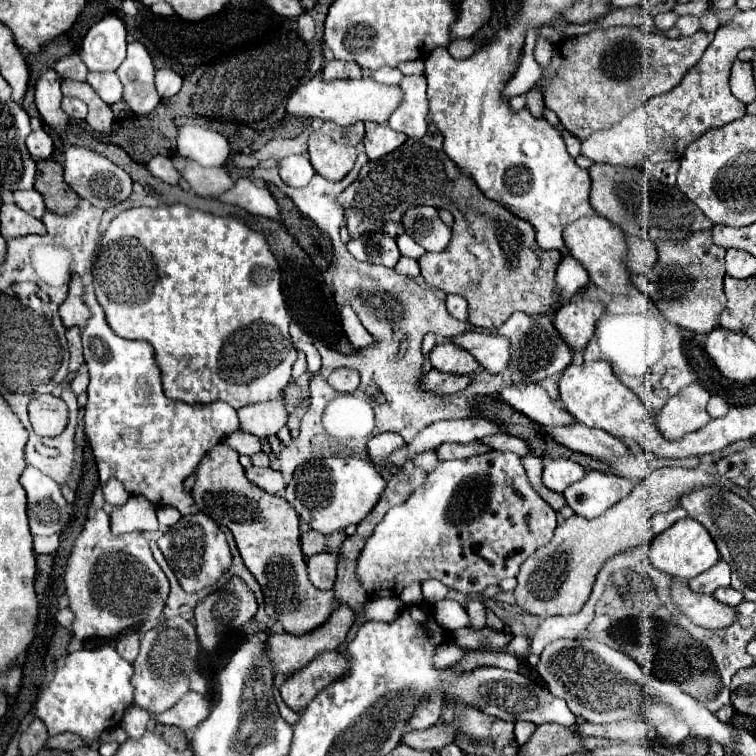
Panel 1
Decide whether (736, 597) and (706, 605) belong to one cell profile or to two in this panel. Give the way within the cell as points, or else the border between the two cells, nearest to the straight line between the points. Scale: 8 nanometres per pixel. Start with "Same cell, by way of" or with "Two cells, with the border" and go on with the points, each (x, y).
Two cells, with the border (713, 595), (719, 602), (727, 604), (727, 606), (737, 608)

